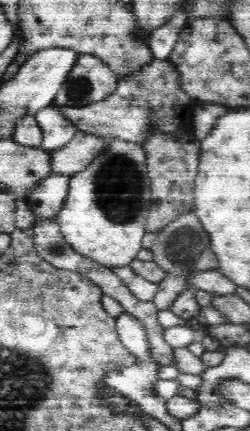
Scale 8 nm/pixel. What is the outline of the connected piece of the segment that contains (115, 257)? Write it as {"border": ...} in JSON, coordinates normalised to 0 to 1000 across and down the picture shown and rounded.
{"border":[[[452,320],[416,355],[360,376],[336,394],[288,404],[280,439],[228,517],[252,555],[320,592],[440,624],[504,619],[568,582],[568,555],[584,545],[584,513],[604,478],[604,427],[588,394],[584,348],[560,336]]]}

